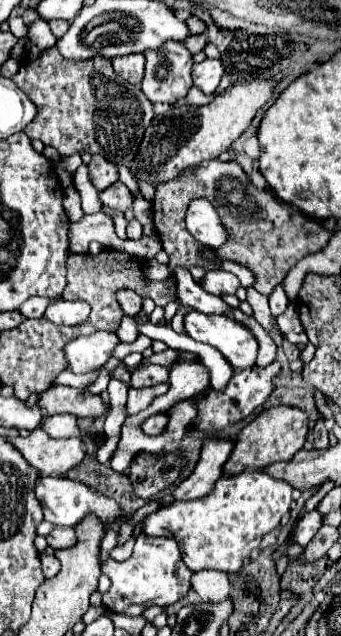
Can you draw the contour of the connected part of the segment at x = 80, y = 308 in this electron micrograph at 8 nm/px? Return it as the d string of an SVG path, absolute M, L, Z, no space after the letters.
M54 300L48 306L46 318L52 320L54 324L62 324L62 326L76 326L88 320L90 314L90 306L86 302L68 302L68 300Z

